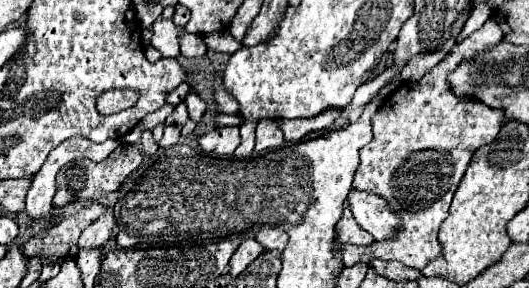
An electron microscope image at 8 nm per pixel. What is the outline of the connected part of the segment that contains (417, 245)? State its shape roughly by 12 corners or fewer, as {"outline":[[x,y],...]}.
{"outline":[[489,18],[371,118],[352,186],[401,212],[385,242],[343,264],[421,270],[479,146],[503,112],[461,100],[447,76],[491,50]]}

